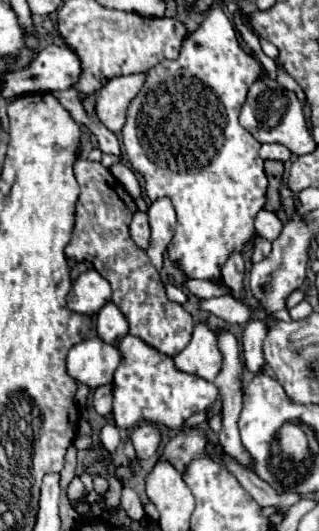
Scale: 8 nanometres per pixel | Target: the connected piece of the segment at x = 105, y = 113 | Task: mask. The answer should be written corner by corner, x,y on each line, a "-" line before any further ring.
129,74
129,76
117,76
111,78
99,92
97,92
97,118
101,124
105,124
111,132
119,134
125,120
127,120
127,108
131,100
137,96
137,92
143,88
147,74

